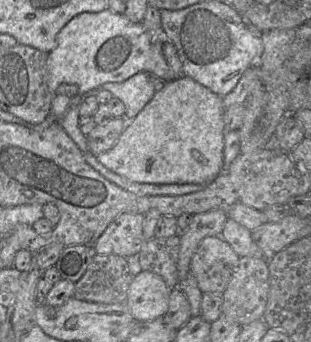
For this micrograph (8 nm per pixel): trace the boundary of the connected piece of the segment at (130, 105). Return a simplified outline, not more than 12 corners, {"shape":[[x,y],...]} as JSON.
{"shape":[[138,72],[121,82],[107,82],[101,90],[120,99],[131,121],[163,82],[149,72]]}

